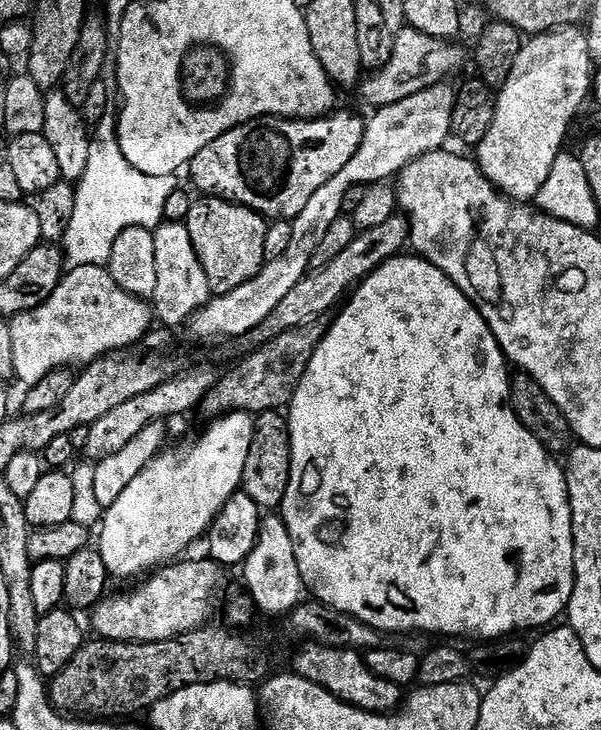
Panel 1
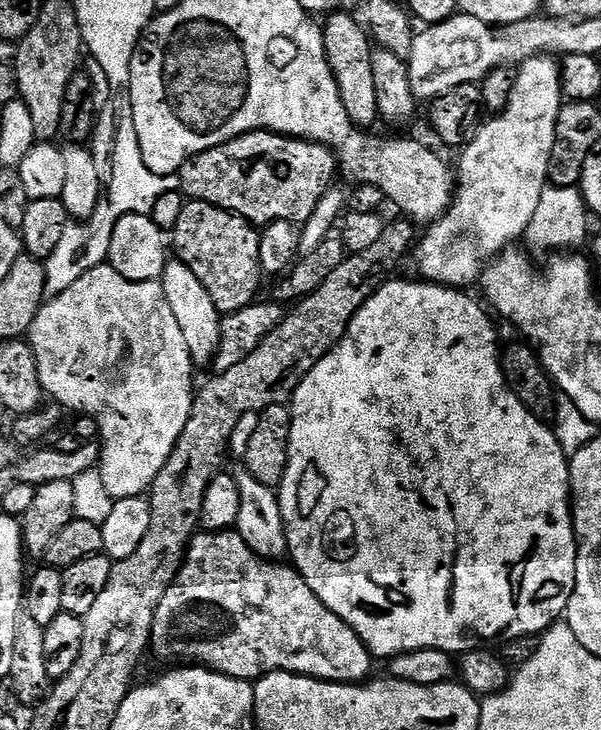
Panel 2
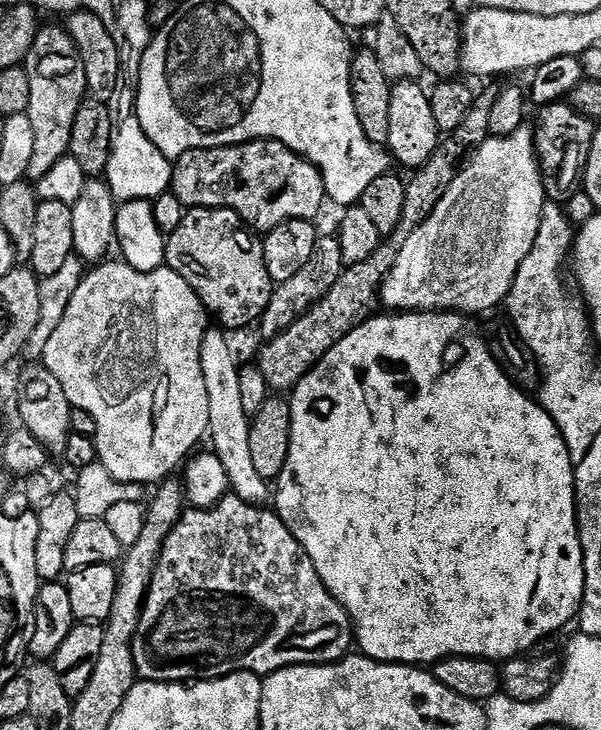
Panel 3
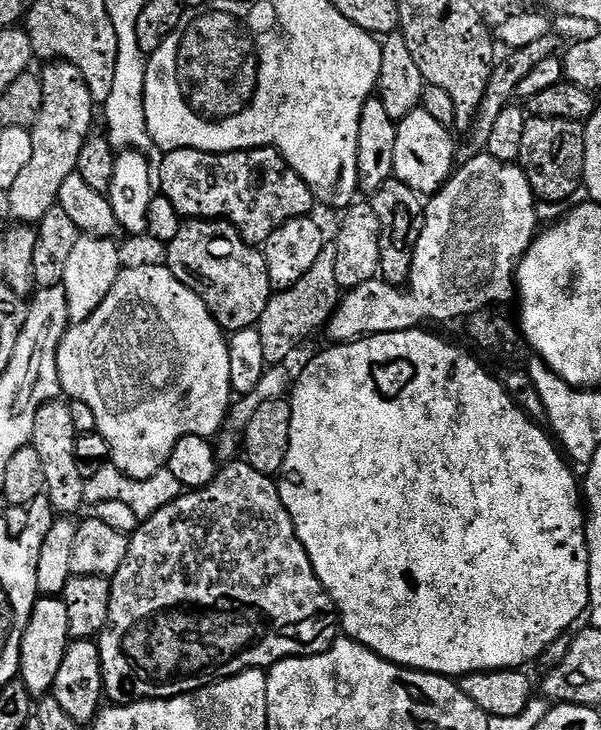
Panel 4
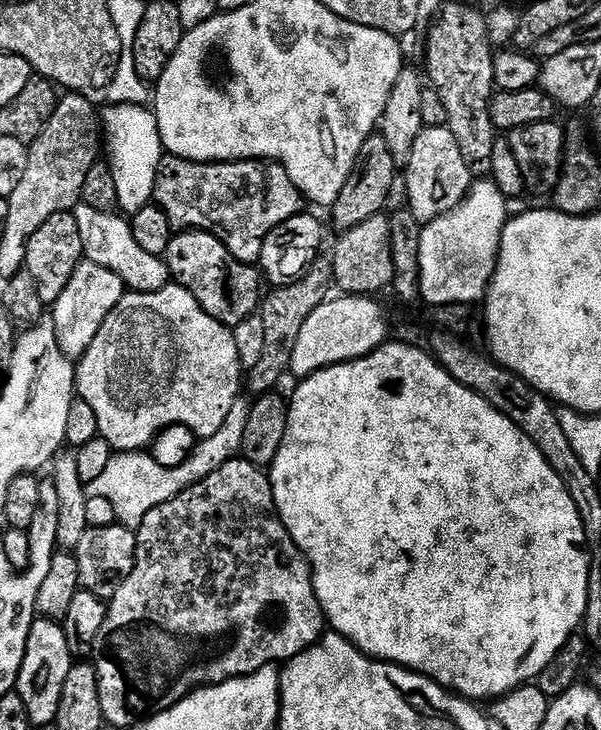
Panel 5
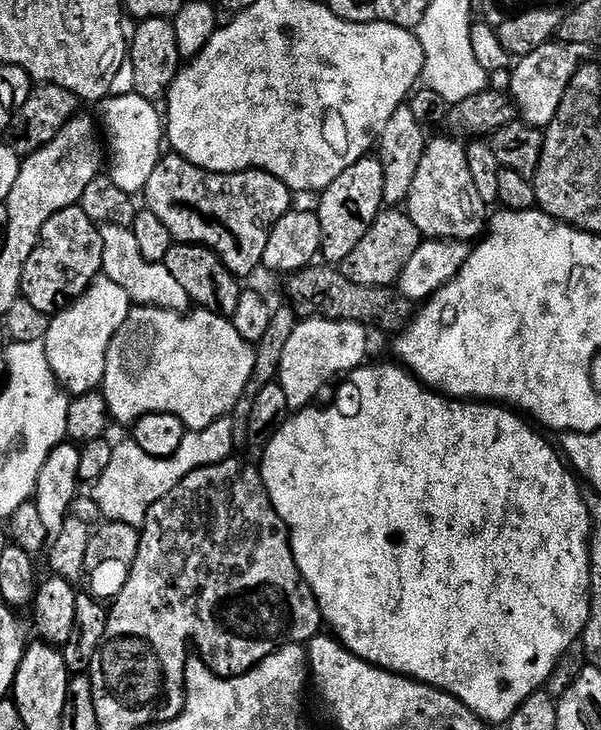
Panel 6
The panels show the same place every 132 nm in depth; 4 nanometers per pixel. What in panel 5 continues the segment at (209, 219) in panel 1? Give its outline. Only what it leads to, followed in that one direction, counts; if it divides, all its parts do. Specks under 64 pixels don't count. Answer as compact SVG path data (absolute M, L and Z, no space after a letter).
M180 230L175 233L166 253L166 263L171 279L181 284L218 322L235 326L246 318L257 315L262 303L262 273L259 267L243 264L214 234L195 230Z

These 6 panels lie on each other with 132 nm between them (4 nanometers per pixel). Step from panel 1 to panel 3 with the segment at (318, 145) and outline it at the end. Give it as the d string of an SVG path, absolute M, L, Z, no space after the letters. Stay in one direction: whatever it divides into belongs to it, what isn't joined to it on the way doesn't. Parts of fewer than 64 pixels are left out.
M250 140L247 144L229 144L226 148L195 148L186 154L182 154L171 165L170 168L170 191L178 198L178 202L182 202L185 209L190 208L229 208L238 213L244 219L245 225L249 229L255 230L257 233L266 234L270 230L274 230L282 222L287 220L311 220L317 219L316 215L320 212L320 207L326 204L324 194L324 179L318 168L315 168L310 161L305 160L296 152L280 144L277 140Z

